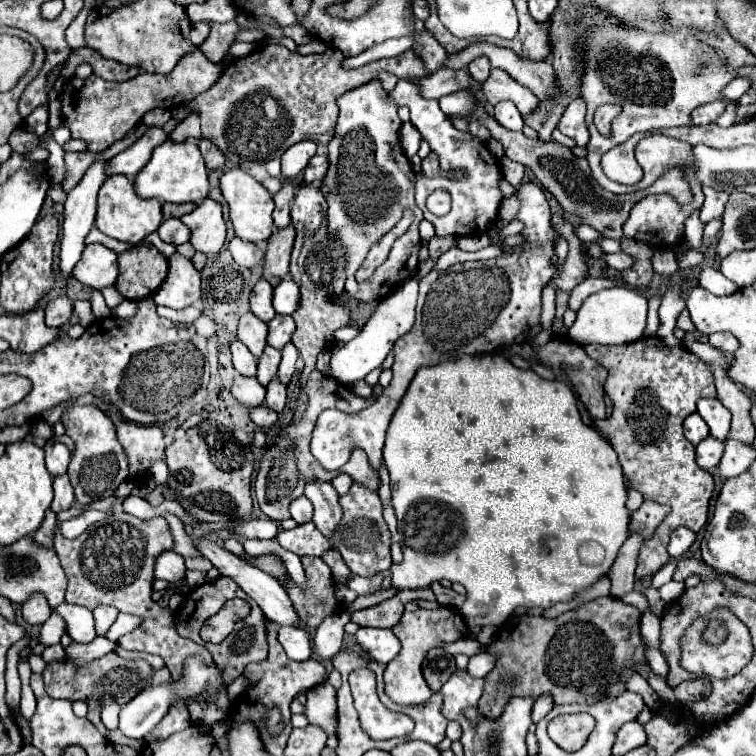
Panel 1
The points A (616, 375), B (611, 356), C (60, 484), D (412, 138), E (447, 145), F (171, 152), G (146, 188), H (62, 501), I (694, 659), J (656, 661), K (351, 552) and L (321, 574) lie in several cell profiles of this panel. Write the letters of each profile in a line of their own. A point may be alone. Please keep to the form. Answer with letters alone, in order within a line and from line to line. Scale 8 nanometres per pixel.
A B
C H
D
E
F G
I
J
K
L

